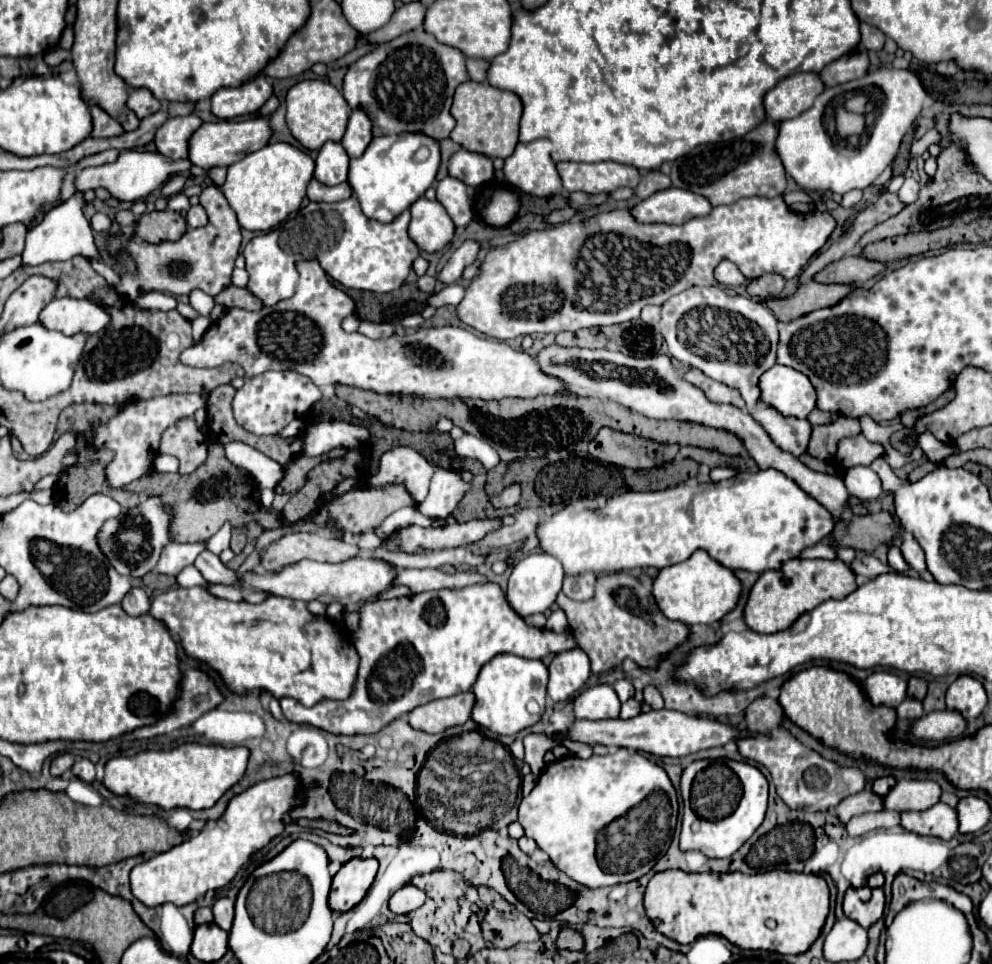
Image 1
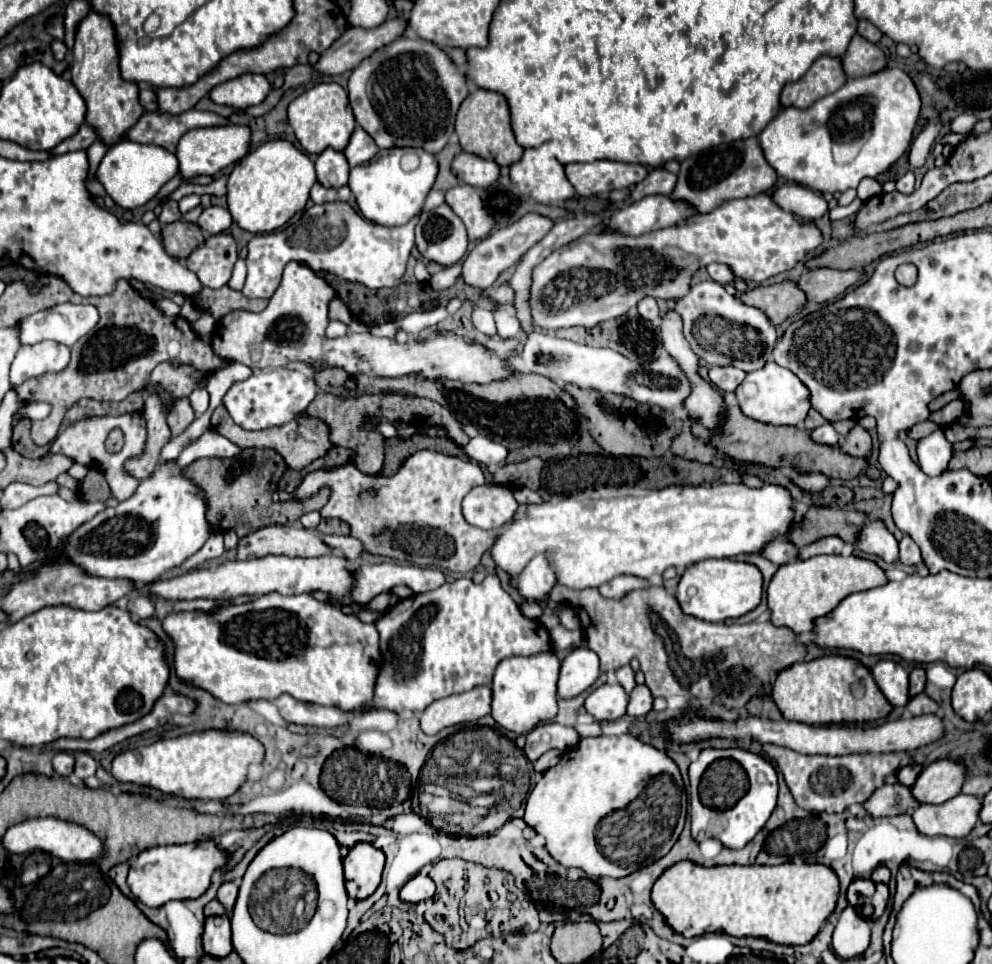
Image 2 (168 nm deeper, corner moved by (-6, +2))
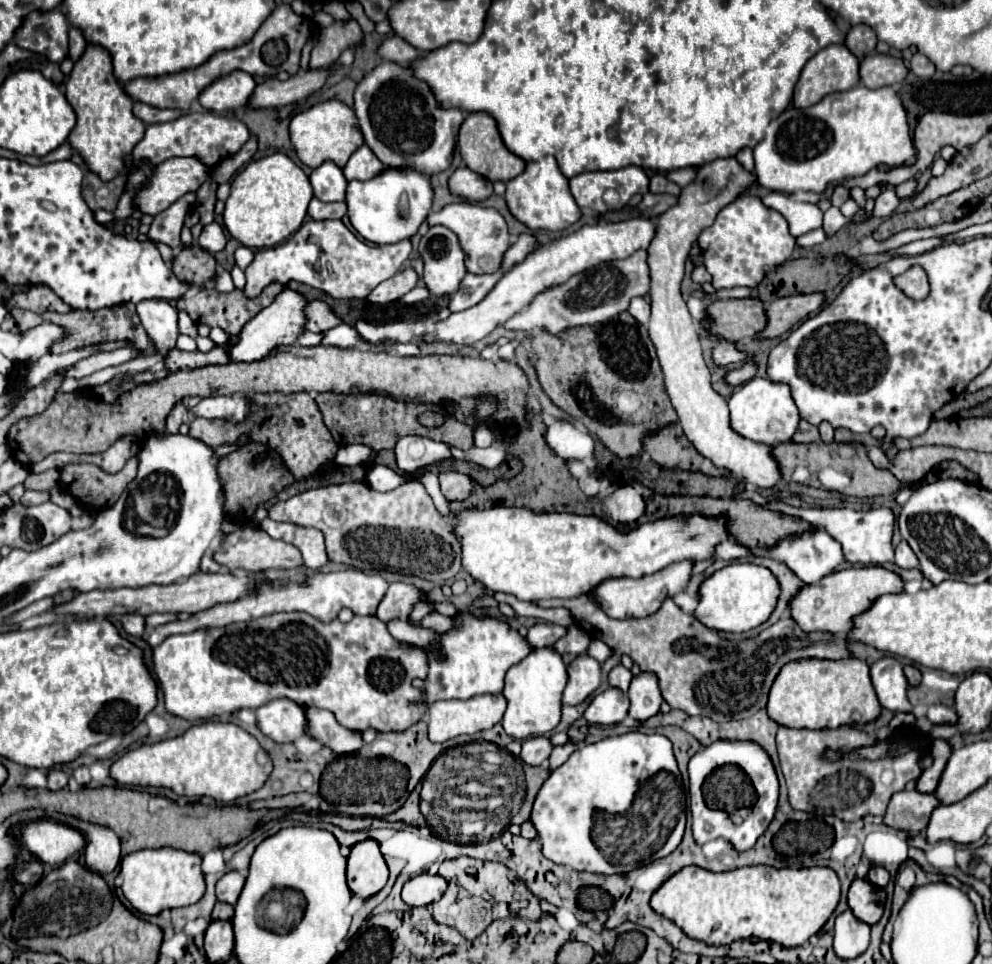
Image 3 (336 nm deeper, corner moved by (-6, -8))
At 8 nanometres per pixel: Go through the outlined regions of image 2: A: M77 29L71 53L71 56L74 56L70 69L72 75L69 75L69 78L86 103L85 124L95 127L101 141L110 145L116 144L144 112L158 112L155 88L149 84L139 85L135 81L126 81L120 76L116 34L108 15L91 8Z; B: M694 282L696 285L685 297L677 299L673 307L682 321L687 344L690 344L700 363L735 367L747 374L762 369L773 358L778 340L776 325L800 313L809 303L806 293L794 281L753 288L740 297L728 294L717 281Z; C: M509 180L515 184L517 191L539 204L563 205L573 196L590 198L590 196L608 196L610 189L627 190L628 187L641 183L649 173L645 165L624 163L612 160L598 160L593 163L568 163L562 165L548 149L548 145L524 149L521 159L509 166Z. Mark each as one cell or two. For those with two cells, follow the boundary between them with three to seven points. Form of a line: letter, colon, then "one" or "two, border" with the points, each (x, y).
A: two, border (140, 85), (138, 88), (138, 99), (145, 111)
B: two, border (739, 298), (747, 304), (760, 308), (775, 326)
C: two, border (564, 166), (565, 176), (576, 194)

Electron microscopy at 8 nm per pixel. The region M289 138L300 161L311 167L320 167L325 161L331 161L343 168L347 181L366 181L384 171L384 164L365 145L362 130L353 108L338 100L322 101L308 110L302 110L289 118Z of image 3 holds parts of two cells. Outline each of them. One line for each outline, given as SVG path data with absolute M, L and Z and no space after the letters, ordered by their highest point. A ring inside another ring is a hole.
M338 100L322 101L308 110L302 110L289 118L289 138L300 161L311 167L320 167L325 161L331 161L344 168L352 153L365 144L362 130L353 108Z
M362 145L359 149L352 153L346 166L343 168L344 177L347 181L366 181L373 179L384 171L384 164L374 155L368 145Z

